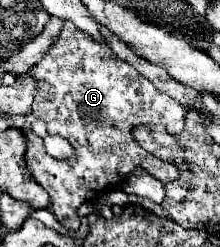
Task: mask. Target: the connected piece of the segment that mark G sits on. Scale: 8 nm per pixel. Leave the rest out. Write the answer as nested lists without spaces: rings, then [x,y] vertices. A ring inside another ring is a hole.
[[[66,21],[56,43],[28,73],[36,81],[36,95],[32,113],[26,115],[22,127],[22,133],[28,139],[24,159],[34,181],[48,191],[52,199],[50,209],[62,227],[76,231],[80,225],[78,207],[92,197],[102,195],[102,189],[120,185],[134,169],[144,169],[162,183],[180,177],[174,163],[144,151],[130,131],[136,123],[160,123],[166,131],[178,133],[184,129],[186,113],[174,99],[156,91],[156,87],[152,87],[152,83],[148,83],[148,79],[144,79],[130,63],[118,59],[108,45],[88,39],[88,35],[76,31],[74,25]],[[36,119],[46,123],[48,135],[68,139],[74,147],[70,159],[54,159],[46,153],[42,137],[30,131],[30,123]]]

